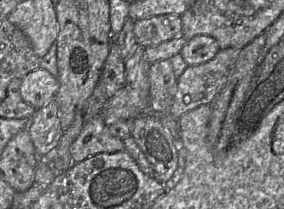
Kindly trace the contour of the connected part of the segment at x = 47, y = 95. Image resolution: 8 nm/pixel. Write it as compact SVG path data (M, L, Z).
M41 67L29 72L23 78L19 88L22 99L35 109L55 99L57 90L57 78Z

